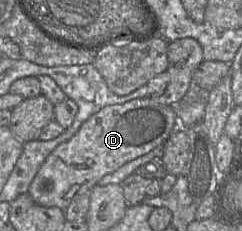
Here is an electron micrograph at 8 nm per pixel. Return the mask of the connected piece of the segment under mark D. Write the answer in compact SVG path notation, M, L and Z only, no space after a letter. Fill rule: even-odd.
M150 97L106 106L86 120L69 141L52 151L36 173L27 193L41 206L65 210L75 198L89 194L103 176L157 147L163 147L178 127L172 106L159 104Z

